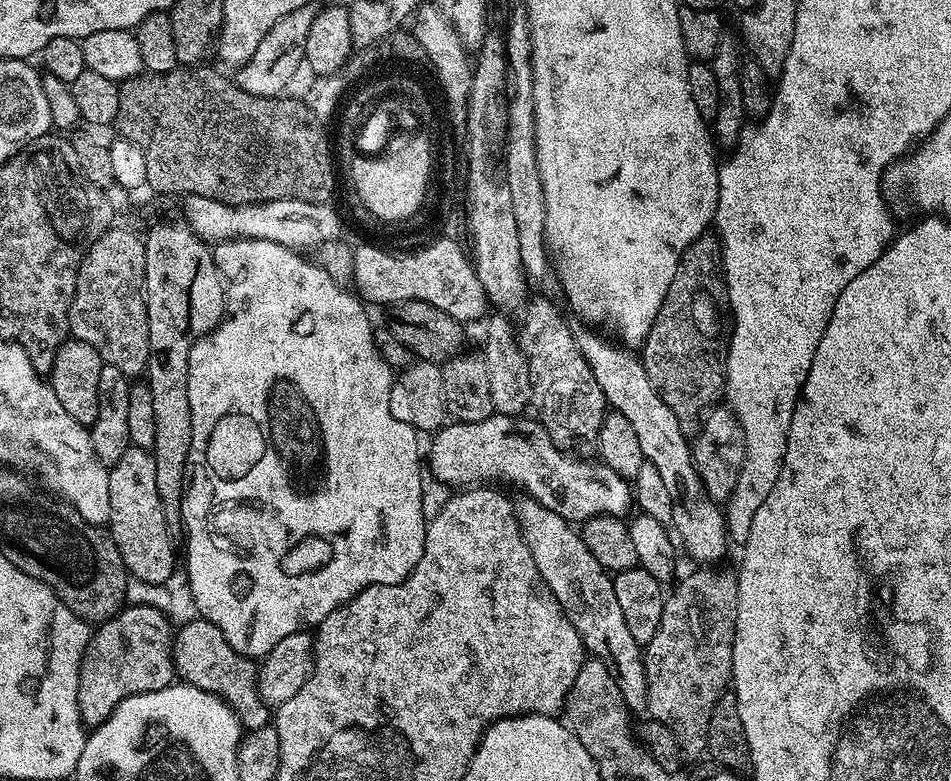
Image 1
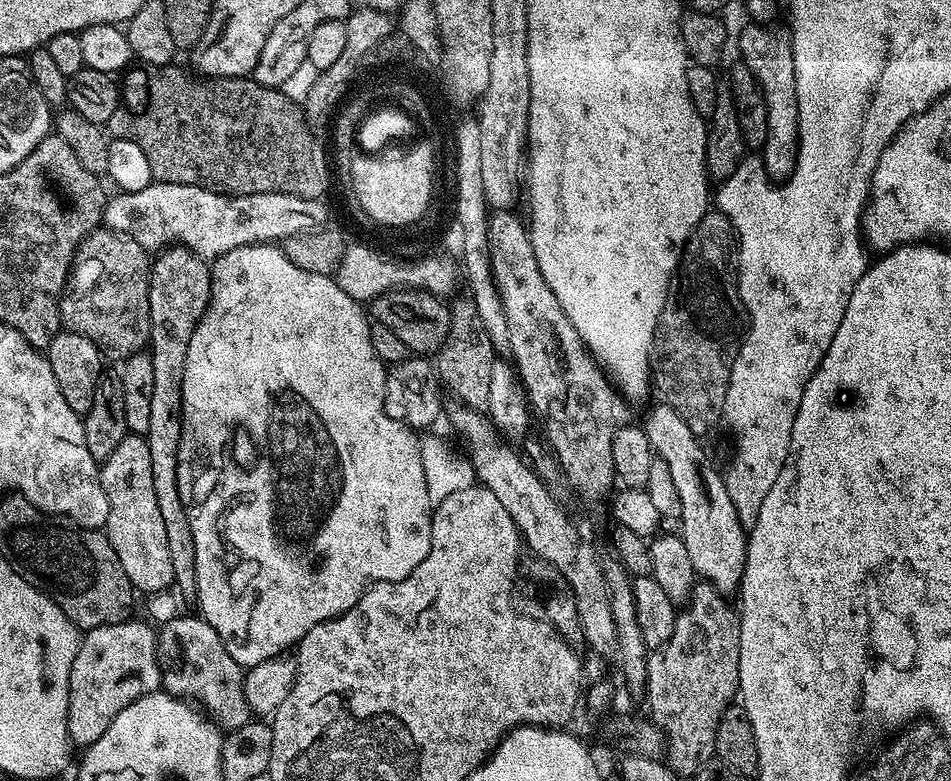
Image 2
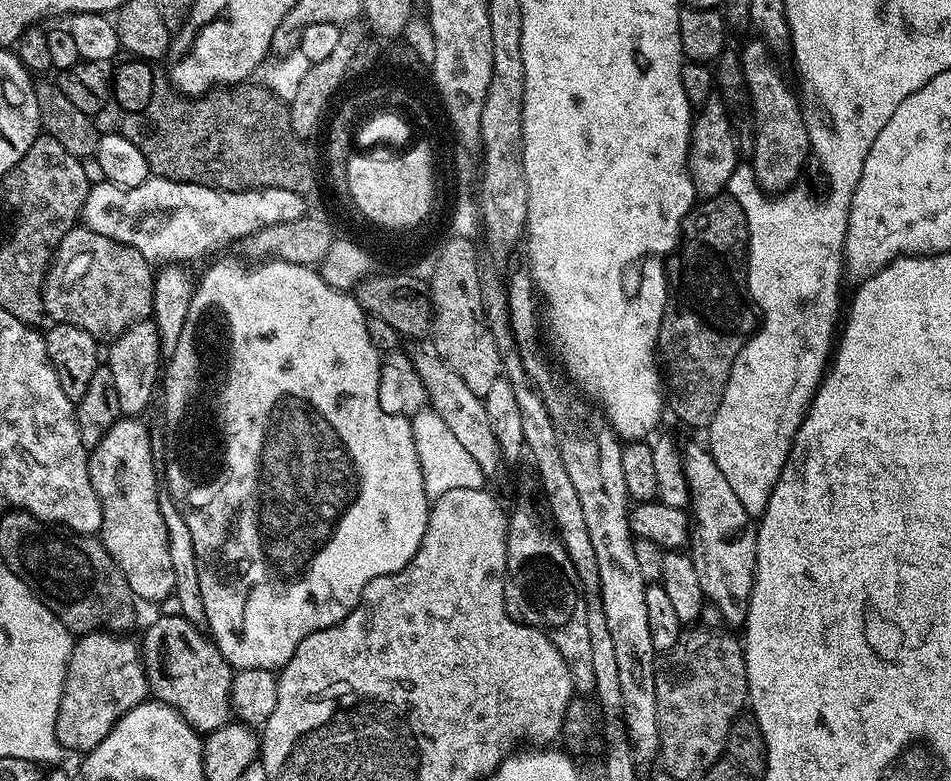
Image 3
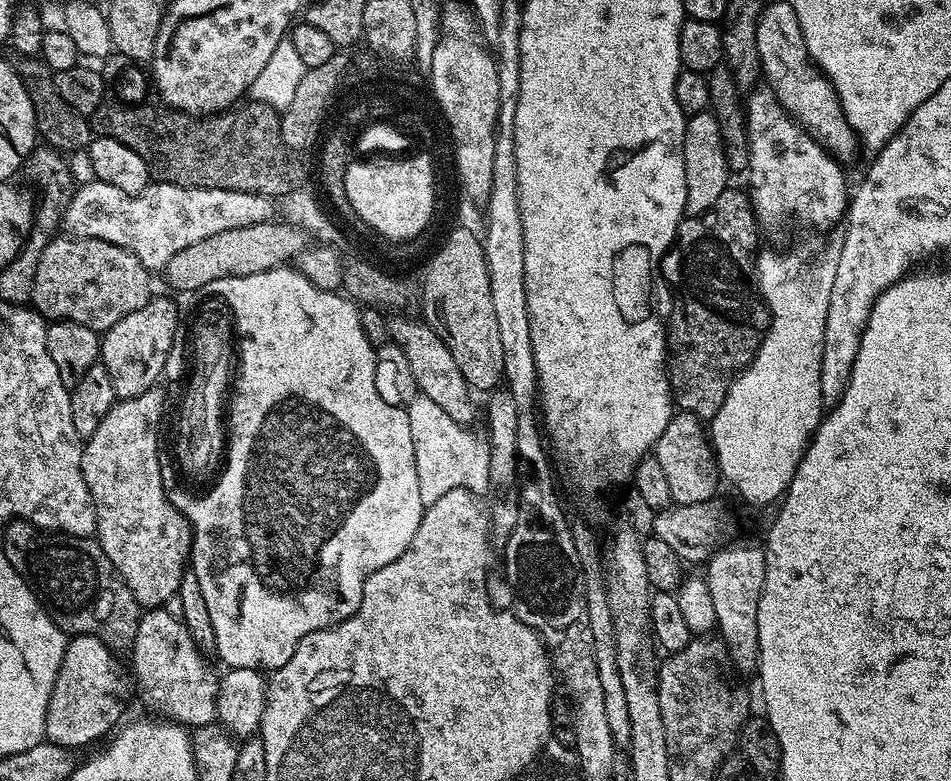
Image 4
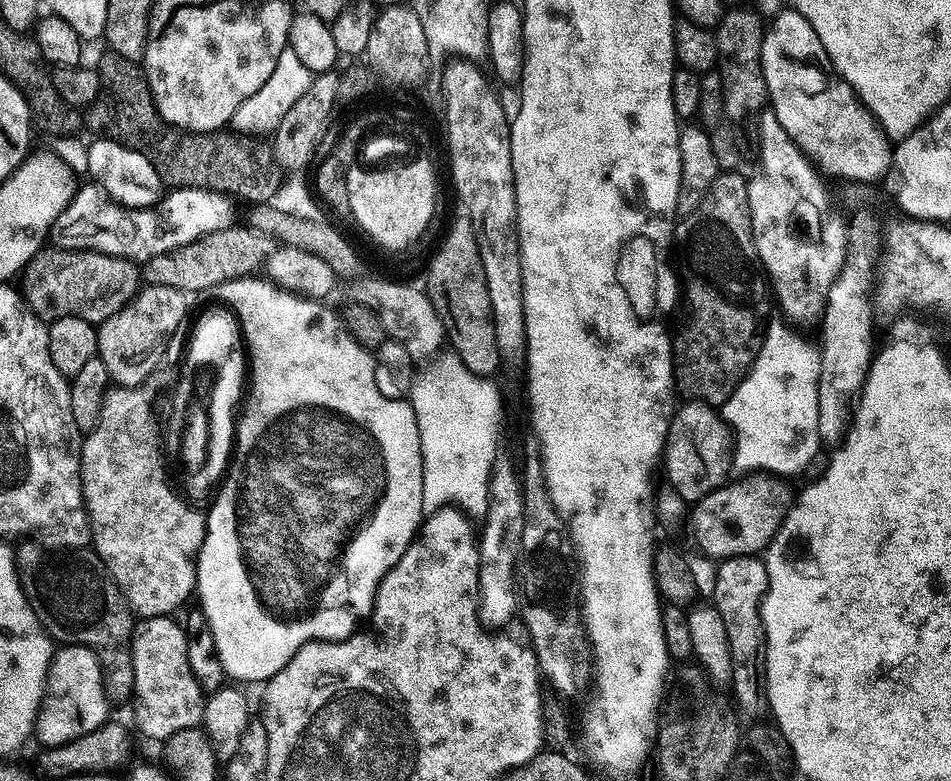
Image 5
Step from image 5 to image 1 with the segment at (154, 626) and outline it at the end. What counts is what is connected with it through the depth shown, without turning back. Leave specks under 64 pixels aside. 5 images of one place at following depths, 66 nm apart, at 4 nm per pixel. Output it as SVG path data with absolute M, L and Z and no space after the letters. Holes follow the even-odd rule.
M203 618L181 624L172 642L172 666L183 683L193 684L215 696L221 696L236 712L245 729L266 728L270 724L270 705L258 694L258 664L251 656L243 656L226 642L226 634Z

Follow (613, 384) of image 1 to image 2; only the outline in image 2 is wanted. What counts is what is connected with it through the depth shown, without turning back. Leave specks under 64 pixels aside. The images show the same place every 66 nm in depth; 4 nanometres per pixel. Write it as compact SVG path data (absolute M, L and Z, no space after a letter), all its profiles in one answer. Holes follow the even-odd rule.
M656 402L642 419L642 427L655 459L666 462L666 470L670 470L670 478L674 480L674 490L678 490L678 535L686 546L686 554L690 554L692 569L701 581L713 584L720 592L735 593L744 573L748 538L745 525L734 510L734 502L730 502L724 476L712 469L701 441L669 404Z

